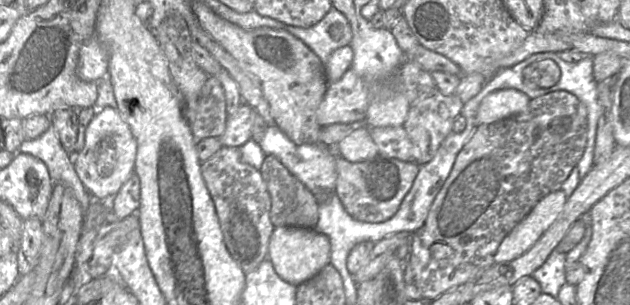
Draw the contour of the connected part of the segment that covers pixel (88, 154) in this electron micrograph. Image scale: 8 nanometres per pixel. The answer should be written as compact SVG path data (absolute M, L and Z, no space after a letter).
M93 106L95 116L85 131L85 145L82 150L73 153L73 162L77 175L94 199L113 197L134 173L137 141L130 126L122 118L118 109L110 106Z

